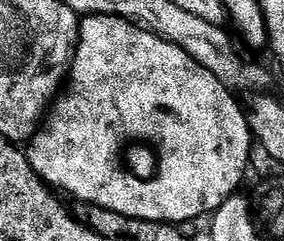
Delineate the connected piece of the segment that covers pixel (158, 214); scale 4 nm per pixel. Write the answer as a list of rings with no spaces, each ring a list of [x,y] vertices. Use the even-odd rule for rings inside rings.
[[[84,16],[80,19],[80,39],[76,45],[76,55],[72,61],[69,75],[65,86],[59,97],[53,101],[42,125],[30,139],[30,145],[26,153],[28,162],[38,172],[38,176],[44,179],[49,186],[57,191],[65,190],[68,194],[80,198],[81,203],[89,206],[101,206],[107,210],[119,212],[124,216],[137,216],[142,220],[154,220],[155,222],[170,223],[172,225],[183,225],[184,222],[194,220],[202,214],[211,216],[215,214],[216,209],[237,193],[240,181],[244,178],[244,173],[248,170],[248,153],[254,150],[254,139],[252,129],[248,127],[248,114],[240,107],[240,102],[235,98],[233,91],[214,72],[202,68],[198,60],[186,56],[182,48],[178,48],[174,43],[158,37],[152,31],[145,29],[135,22],[117,21],[117,26],[107,26],[105,19],[100,16]],[[133,142],[147,144],[152,147],[156,153],[156,175],[153,178],[135,178],[123,163],[123,153],[128,145]]]

